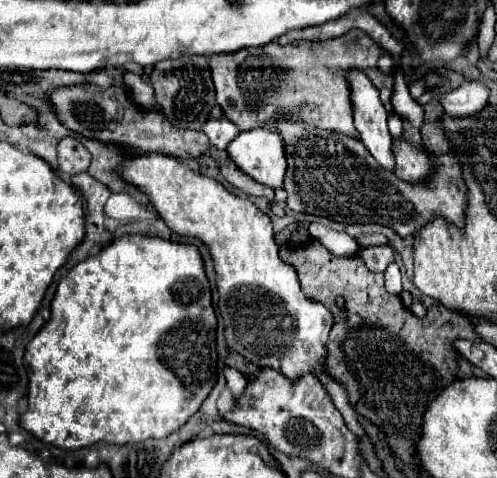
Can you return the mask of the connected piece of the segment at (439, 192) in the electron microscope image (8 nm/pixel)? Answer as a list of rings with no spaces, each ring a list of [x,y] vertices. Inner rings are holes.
[[[278,119],[274,131],[284,139],[288,163],[284,177],[284,191],[288,193],[286,205],[296,213],[320,215],[340,223],[378,223],[394,229],[400,237],[418,233],[436,213],[454,225],[464,225],[464,209],[468,203],[466,187],[458,161],[450,155],[448,141],[438,121],[428,123],[428,127],[420,131],[422,145],[432,157],[430,161],[436,173],[430,185],[406,185],[406,181],[398,181],[398,177],[382,169],[374,157],[370,157],[370,151],[354,137],[292,123],[288,119]]]

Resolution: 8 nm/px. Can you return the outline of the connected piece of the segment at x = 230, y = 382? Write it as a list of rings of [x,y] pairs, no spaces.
[[[224,367],[224,377],[226,377],[226,387],[234,395],[234,399],[240,397],[246,389],[246,377],[240,371],[232,369],[232,367]]]

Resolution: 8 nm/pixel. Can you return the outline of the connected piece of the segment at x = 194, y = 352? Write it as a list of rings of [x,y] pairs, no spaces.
[[[124,235],[104,247],[98,255],[88,257],[74,265],[68,275],[58,283],[54,299],[50,303],[50,319],[28,343],[24,359],[28,361],[30,381],[28,381],[28,409],[20,413],[20,427],[32,433],[36,439],[56,445],[58,449],[82,449],[98,441],[126,445],[146,439],[162,439],[172,431],[180,429],[202,405],[216,383],[218,375],[218,351],[216,351],[216,315],[210,303],[210,283],[204,273],[202,257],[194,245],[172,243],[160,237],[144,235]]]

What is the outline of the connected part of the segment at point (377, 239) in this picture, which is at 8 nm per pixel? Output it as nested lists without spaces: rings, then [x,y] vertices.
[[[382,234],[361,235],[357,237],[357,241],[361,247],[378,246],[388,243],[387,237]]]

